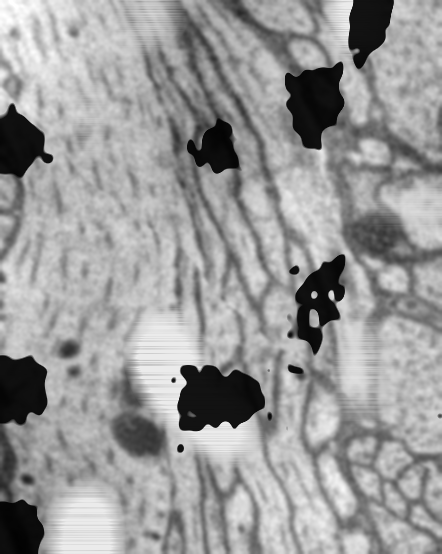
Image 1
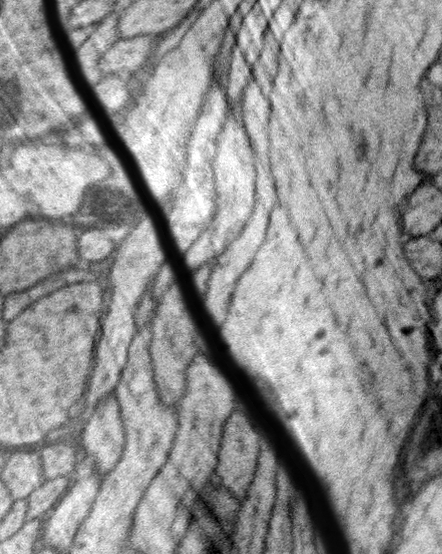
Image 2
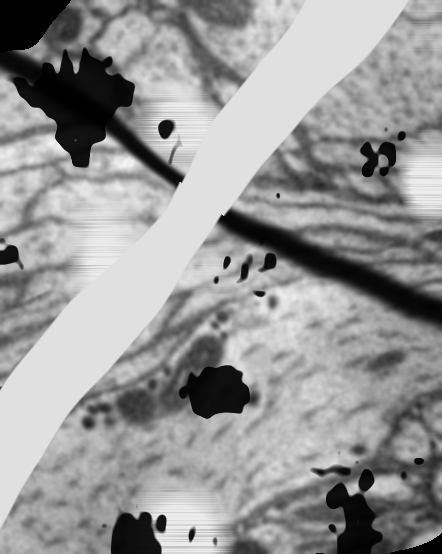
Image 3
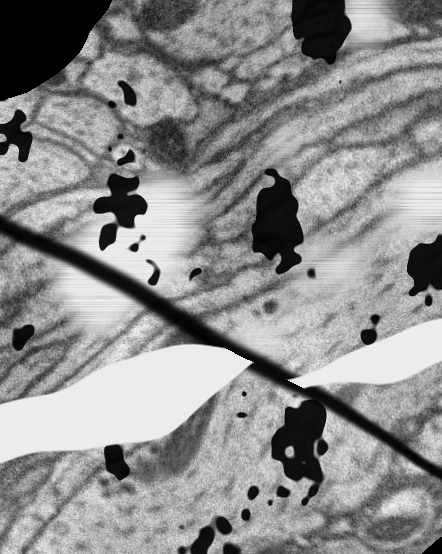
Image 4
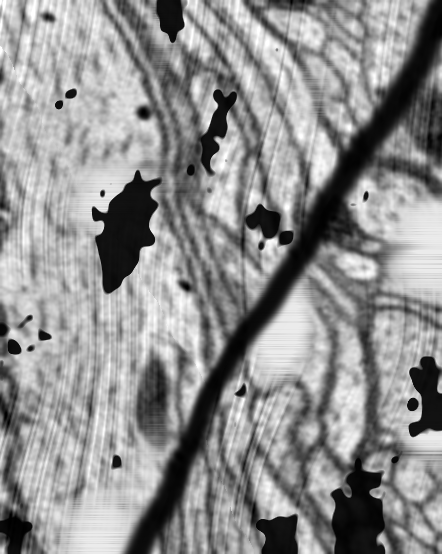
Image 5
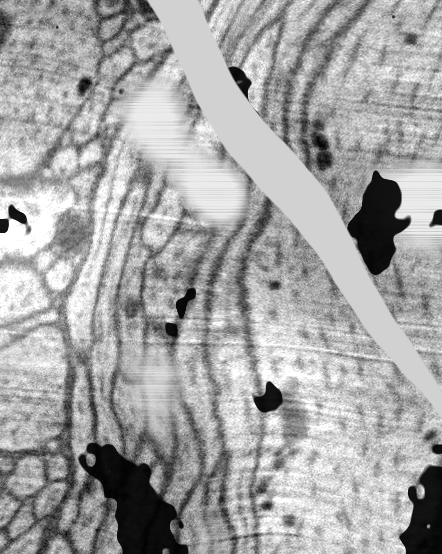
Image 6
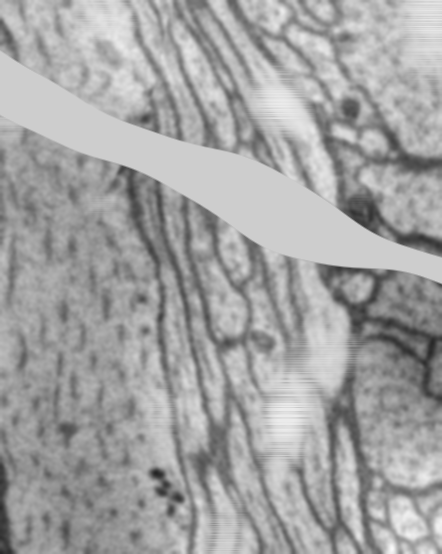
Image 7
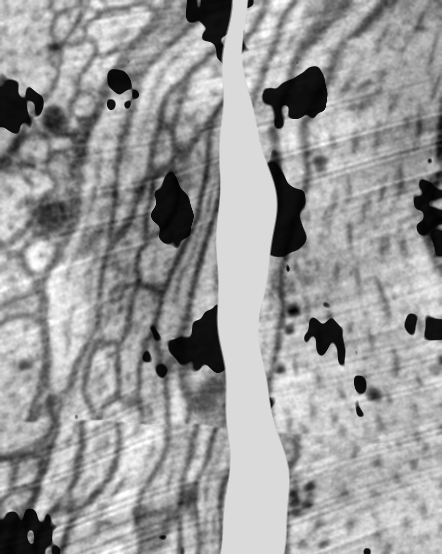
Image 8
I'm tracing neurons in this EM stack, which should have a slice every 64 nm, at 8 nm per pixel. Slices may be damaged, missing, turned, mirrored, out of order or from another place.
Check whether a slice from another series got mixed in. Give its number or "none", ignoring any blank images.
none

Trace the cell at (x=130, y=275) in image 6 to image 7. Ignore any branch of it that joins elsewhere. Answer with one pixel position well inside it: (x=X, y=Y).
(x=267, y=347)

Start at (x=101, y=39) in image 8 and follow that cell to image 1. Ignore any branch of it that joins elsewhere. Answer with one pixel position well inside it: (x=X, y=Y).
(x=289, y=15)

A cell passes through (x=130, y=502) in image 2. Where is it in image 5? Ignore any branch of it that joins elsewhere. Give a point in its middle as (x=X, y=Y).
(x=275, y=411)

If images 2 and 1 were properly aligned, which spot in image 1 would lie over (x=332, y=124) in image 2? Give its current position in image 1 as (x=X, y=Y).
(x=107, y=118)

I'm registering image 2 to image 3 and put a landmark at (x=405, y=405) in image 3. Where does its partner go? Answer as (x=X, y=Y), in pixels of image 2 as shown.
(x=397, y=242)

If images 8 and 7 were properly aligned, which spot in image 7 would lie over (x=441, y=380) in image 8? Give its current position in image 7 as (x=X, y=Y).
(x=0, y=386)

